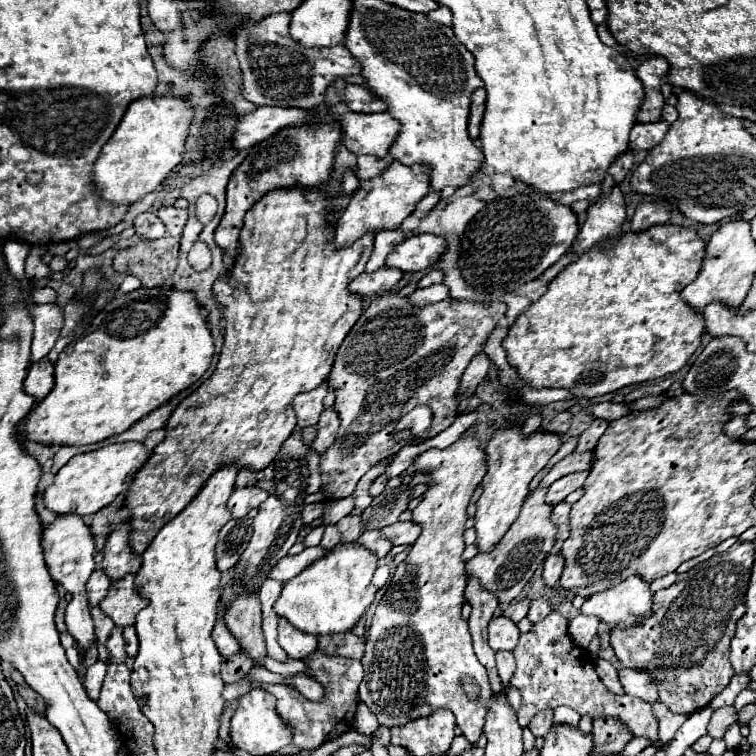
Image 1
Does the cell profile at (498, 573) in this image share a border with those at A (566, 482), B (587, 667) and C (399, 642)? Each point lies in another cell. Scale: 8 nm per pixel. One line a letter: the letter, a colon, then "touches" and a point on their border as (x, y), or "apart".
A: touches (545, 499)
B: apart
C: touches (464, 569)

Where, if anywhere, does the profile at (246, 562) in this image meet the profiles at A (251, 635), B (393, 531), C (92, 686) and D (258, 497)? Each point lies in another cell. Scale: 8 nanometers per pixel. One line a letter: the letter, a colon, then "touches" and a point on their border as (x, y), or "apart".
A: touches (235, 599)
B: apart
C: apart
D: touches (265, 490)

